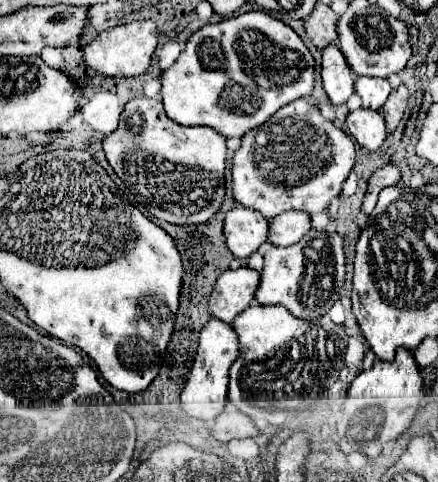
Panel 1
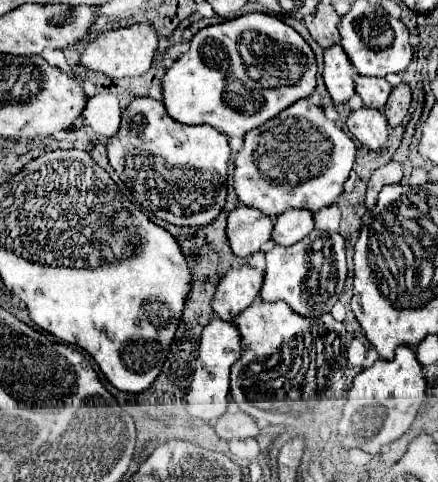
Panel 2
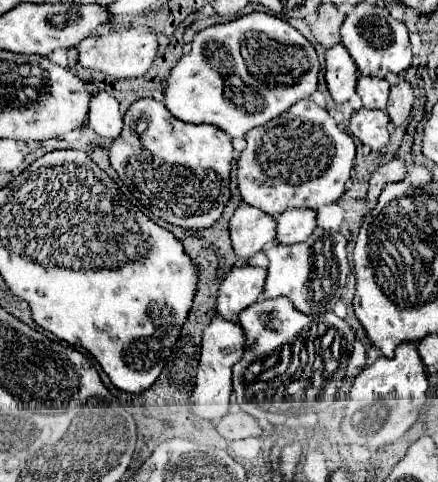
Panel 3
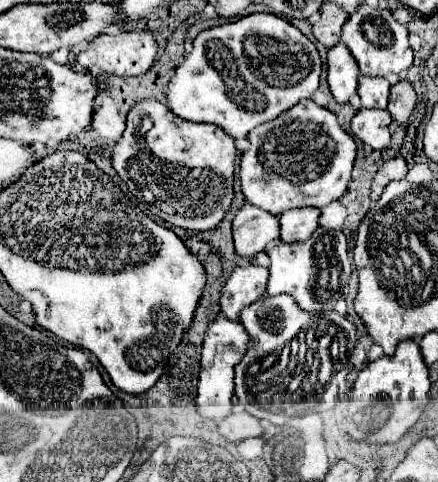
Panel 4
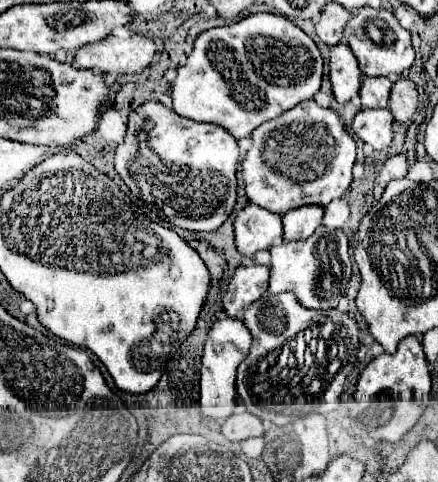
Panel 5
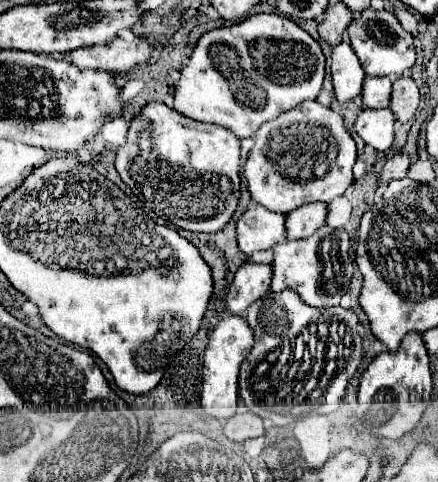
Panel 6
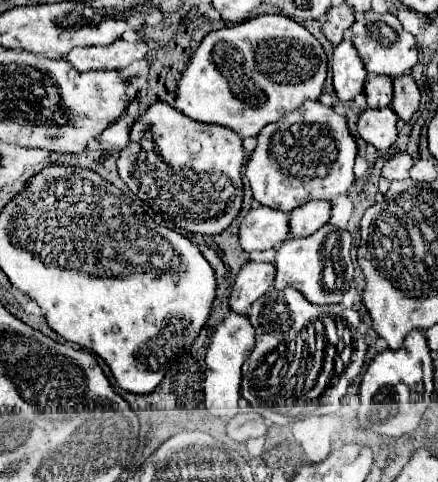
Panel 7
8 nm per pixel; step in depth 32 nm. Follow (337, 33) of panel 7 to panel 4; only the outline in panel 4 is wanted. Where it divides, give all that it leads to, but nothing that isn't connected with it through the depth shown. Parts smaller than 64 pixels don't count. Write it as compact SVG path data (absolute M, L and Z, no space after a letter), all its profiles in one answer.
M326 2L320 8L320 20L312 26L314 28L314 36L326 46L332 48L340 42L340 32L344 22L348 20L348 12L344 12L340 6Z

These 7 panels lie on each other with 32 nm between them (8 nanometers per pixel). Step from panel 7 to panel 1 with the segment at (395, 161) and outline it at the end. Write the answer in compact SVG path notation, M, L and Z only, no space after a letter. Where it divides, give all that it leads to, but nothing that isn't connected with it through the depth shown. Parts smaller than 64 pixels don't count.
M386 164L384 168L376 170L372 174L372 178L368 180L368 190L366 190L366 198L364 198L364 204L362 204L362 210L366 214L370 214L378 202L378 194L382 188L386 186L394 186L400 182L400 168L396 164Z

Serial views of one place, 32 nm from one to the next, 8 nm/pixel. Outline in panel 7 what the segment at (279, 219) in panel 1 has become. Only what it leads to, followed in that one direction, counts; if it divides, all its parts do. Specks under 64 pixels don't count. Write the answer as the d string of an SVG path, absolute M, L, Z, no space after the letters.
M312 200L290 214L290 230L294 236L310 236L322 228L332 214L332 204L326 200Z

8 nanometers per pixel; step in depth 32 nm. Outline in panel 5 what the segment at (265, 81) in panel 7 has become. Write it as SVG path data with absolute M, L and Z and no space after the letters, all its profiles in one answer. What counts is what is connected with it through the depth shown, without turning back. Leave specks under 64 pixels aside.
M252 14L196 38L188 62L172 82L172 110L196 122L218 124L240 140L262 122L314 98L322 76L322 54L304 30L276 14Z

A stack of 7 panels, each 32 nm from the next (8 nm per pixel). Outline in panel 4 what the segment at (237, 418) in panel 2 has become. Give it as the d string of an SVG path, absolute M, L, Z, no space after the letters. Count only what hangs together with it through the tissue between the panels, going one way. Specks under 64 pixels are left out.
M248 412L230 414L220 422L220 434L230 442L240 442L250 436L262 436L264 430L260 426L260 420Z

